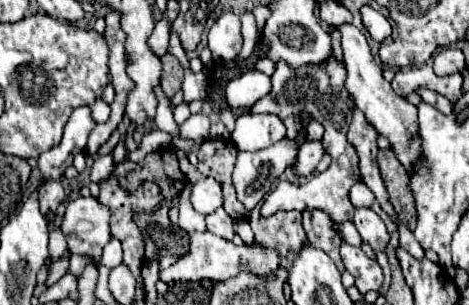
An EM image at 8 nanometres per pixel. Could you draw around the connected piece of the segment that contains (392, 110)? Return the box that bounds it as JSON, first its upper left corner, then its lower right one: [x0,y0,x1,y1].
[339,24,421,172]

